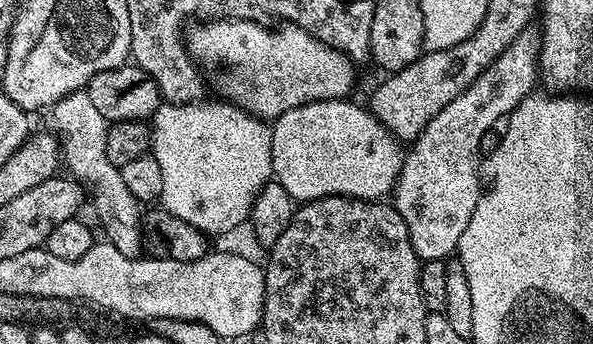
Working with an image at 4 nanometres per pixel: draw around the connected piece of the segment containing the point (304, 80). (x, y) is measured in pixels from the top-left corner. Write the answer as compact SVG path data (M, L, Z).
M237 17L227 19L204 19L186 29L185 45L188 57L205 73L212 72L211 84L220 92L224 101L230 102L240 112L254 116L256 120L274 122L281 114L302 104L312 104L318 100L341 100L350 97L355 84L356 65L345 52L338 52L310 36L303 28L286 22L278 26L268 26L257 20L242 20Z

